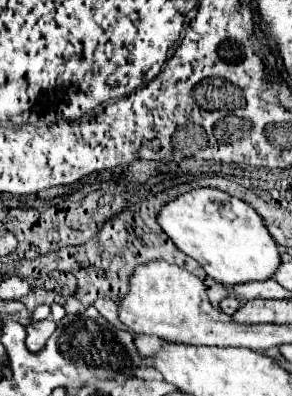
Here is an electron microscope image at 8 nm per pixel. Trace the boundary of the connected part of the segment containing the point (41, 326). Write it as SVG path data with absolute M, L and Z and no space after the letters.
M44 319L44 321L36 321L36 323L28 323L26 325L26 347L30 351L40 351L46 345L46 339L54 333L56 323L52 319Z

